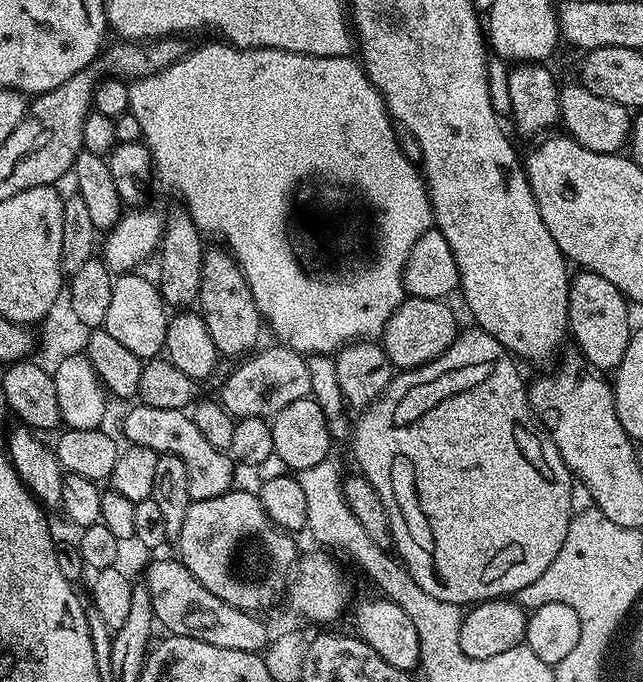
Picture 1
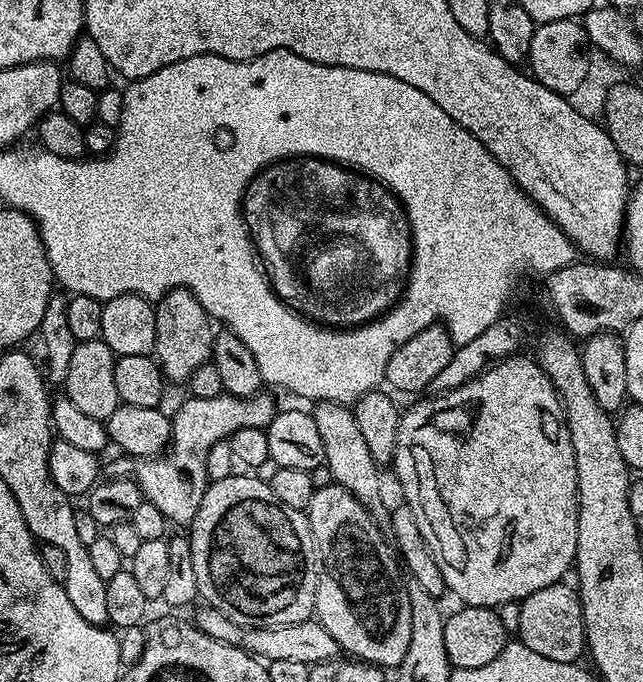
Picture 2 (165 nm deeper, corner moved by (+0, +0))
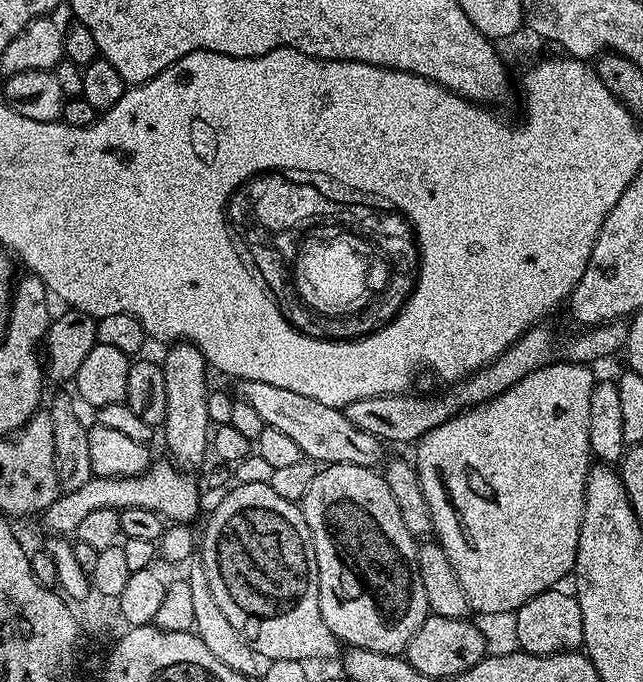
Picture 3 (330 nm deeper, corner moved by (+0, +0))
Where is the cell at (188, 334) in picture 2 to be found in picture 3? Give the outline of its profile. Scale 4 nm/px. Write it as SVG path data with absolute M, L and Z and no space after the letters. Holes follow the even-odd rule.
M176 342L171 345L172 348L165 354L162 359L162 367L164 377L166 378L166 418L162 425L164 431L164 444L168 447L168 452L173 461L181 469L192 470L188 468L196 468L204 460L204 455L210 452L210 421L206 414L206 402L210 385L208 385L208 372L210 373L210 365L204 359L204 355L200 353L200 349L191 342Z

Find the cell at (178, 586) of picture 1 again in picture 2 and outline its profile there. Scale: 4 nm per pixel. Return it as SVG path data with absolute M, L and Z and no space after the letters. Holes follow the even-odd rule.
M207 606L201 607L201 609L198 627L205 634L210 638L218 638L218 642L238 644L245 652L251 652L253 656L264 662L287 660L311 666L327 660L335 660L342 652L338 642L334 642L334 638L330 638L328 631L315 618L273 628L243 628L238 626L238 622L230 622L230 618L226 618L226 614L222 614L218 610Z

